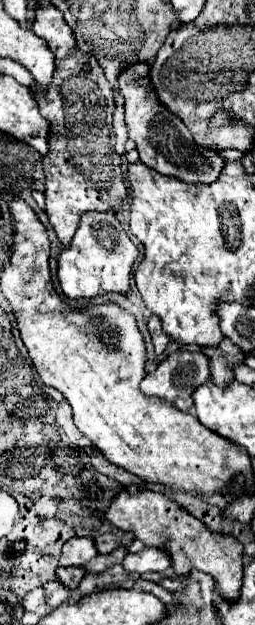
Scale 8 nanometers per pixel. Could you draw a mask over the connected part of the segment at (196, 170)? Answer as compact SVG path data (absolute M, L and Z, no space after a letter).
M136 64L124 70L118 76L120 92L124 96L124 108L126 108L126 126L130 138L136 142L136 150L140 152L140 160L150 166L152 170L164 174L182 178L182 182L188 184L212 184L224 170L224 158L216 150L202 148L194 142L190 130L182 124L180 118L174 118L170 110L158 104L156 92L152 90L152 82L148 78L150 66L148 64Z

